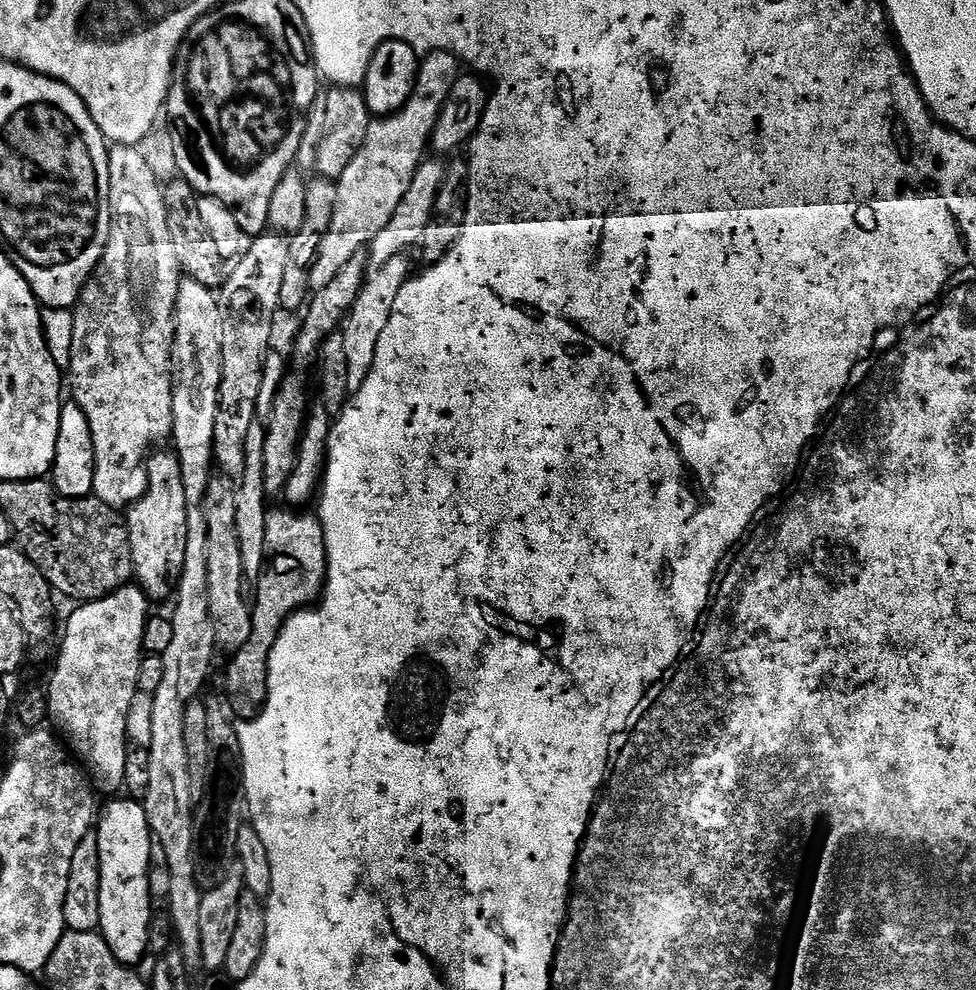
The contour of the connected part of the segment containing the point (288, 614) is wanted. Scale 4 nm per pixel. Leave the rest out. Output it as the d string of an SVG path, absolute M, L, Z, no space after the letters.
M273 507L266 518L266 554L264 568L260 571L259 580L255 581L256 600L251 605L252 629L250 642L242 646L229 660L228 664L228 698L227 707L237 721L253 720L264 709L268 701L268 659L270 650L274 650L274 642L295 612L315 605L324 591L324 581L328 578L328 551L324 541L324 528L320 525L319 515L308 513L308 510L293 510L291 507Z

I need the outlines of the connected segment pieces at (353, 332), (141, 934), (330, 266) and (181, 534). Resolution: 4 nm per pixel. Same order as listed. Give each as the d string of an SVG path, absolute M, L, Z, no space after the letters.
M406 254L395 255L394 258L390 258L390 261L373 269L360 290L354 306L345 317L340 335L345 343L346 366L350 373L350 390L353 394L364 385L370 374L382 331L386 330L398 294L401 293L402 286L411 275L412 270L410 270L408 259Z
M112 798L108 805L103 805L102 811L98 816L98 823L95 825L94 831L98 838L98 862L100 863L100 926L99 933L103 936L106 946L110 946L110 950L114 954L114 958L118 958L118 962L129 966L136 966L144 955L150 952L148 939L152 936L152 884L148 881L148 867L152 864L152 848L154 852L154 837L148 819L146 818L146 810L143 803L139 800L124 798L124 800L116 800L120 798Z
M452 52L427 53L420 61L414 90L406 104L389 116L373 119L358 154L354 154L354 162L350 162L340 179L335 181L337 202L333 217L329 228L320 237L320 245L311 262L309 282L313 289L333 281L354 254L365 251L372 239L386 230L386 222L394 218L398 202L406 198L406 190L410 190L410 182L414 182L418 166L426 159L438 114L461 74L461 61Z
M153 451L146 461L148 489L137 500L135 497L131 501L126 512L134 580L152 602L164 600L167 596L169 599L180 585L182 570L186 566L188 533L188 503L186 486L182 486L180 460L175 451L160 451Z

